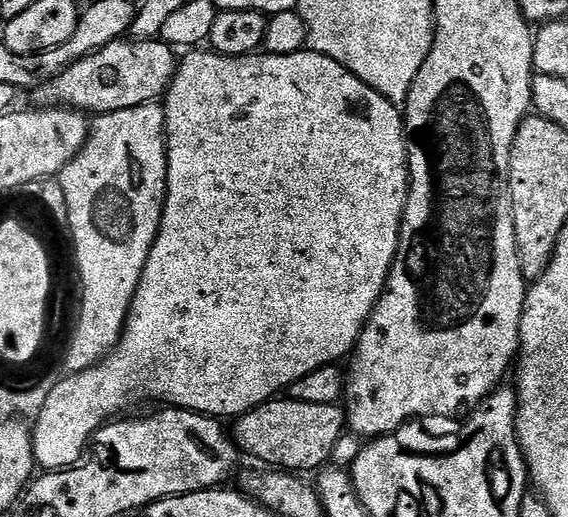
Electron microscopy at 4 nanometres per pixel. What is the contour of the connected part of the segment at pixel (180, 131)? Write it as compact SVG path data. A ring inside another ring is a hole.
M195 49L184 55L187 56L178 60L175 75L161 103L163 130L167 136L167 196L159 232L153 241L149 261L145 261L131 308L127 310L127 324L123 327L118 346L102 362L60 378L34 420L31 448L35 451L36 464L43 467L44 472L74 467L91 436L120 416L117 414L131 401L156 399L159 405L231 421L255 407L270 403L307 374L338 364L341 361L338 359L346 360L354 352L395 260L403 204L407 202L409 190L407 133L396 104L369 89L369 85L346 71L337 61L310 49L288 55L221 55L210 49Z

